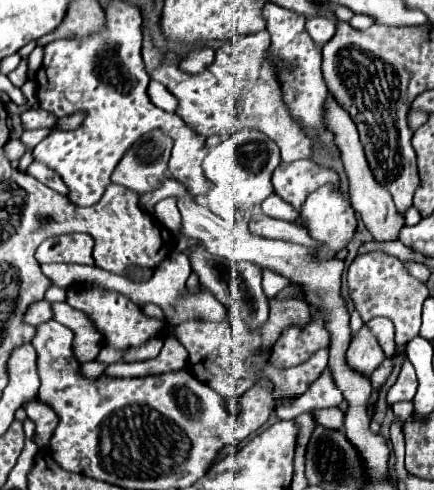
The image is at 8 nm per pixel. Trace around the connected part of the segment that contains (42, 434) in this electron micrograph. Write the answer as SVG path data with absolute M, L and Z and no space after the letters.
M37 400L25 402L23 408L25 408L27 418L31 418L35 422L35 436L33 436L35 444L37 444L39 450L45 452L47 446L49 446L51 434L53 434L57 422L59 422L59 418L57 418L57 414L47 404L41 404Z

